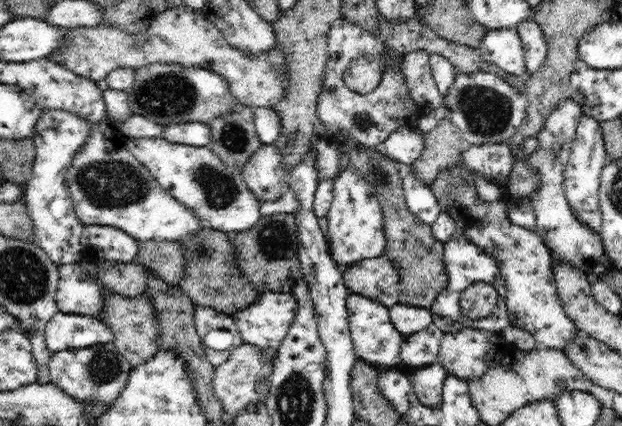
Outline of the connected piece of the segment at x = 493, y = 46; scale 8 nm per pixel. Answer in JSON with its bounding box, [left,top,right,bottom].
[480,28,527,78]

